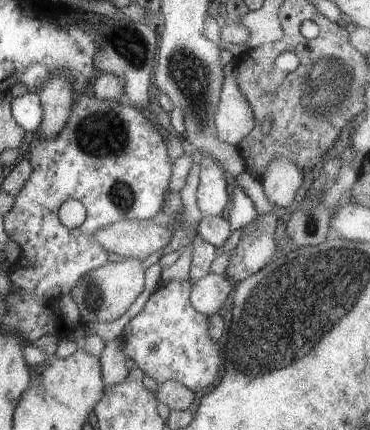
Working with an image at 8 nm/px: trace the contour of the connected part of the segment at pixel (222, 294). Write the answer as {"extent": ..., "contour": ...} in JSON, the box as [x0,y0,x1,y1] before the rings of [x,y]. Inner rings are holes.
{"extent":[191,273,233,316],"contour":[[[209,273],[191,283],[191,305],[206,316],[218,313],[226,306],[225,301],[233,291],[231,282],[228,282],[224,274]]]}

